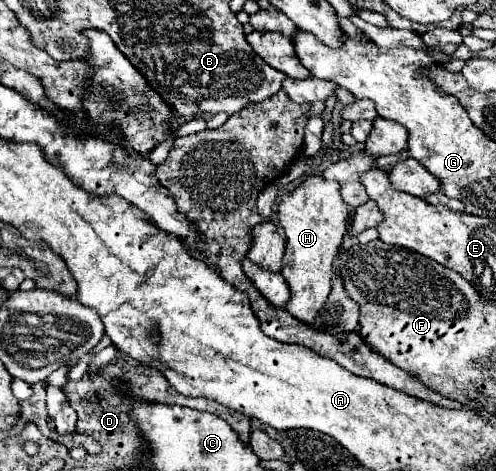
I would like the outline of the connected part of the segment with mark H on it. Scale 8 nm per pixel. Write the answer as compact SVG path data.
M314 174L306 178L294 192L284 194L278 206L278 220L286 234L286 254L282 276L290 286L288 312L294 318L304 322L312 322L320 308L324 306L324 298L328 298L332 274L334 274L334 258L342 246L342 238L346 232L348 206L340 196L340 184L324 180L322 174Z

